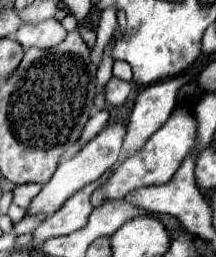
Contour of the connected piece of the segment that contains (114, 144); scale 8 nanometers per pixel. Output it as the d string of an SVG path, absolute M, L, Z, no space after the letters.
M116 121L108 127L104 127L92 141L88 141L74 157L62 161L56 169L56 173L52 175L52 179L42 187L42 191L30 201L30 205L26 207L26 217L30 215L46 215L50 217L52 213L56 213L76 191L80 191L82 187L86 187L88 183L98 181L108 169L114 167L114 163L118 161L118 153L122 147L122 139L126 135L126 123L124 121Z

